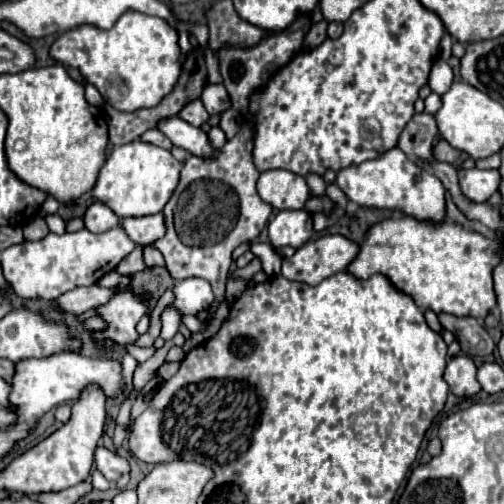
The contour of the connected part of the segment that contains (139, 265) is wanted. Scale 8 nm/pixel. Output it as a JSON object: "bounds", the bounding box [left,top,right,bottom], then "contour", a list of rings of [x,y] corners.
{"bounds":[116,246,146,276],"contour":[[[138,246],[132,254],[128,254],[126,258],[122,258],[122,262],[116,266],[116,272],[126,276],[126,274],[134,274],[134,272],[142,272],[146,266],[142,262],[142,248]]]}

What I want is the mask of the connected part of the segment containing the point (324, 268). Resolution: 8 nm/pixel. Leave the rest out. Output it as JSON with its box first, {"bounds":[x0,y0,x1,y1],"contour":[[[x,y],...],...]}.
{"bounds":[282,234,360,286],"contour":[[[340,234],[322,236],[300,246],[292,258],[284,258],[282,276],[316,286],[324,278],[346,270],[358,252],[360,246]]]}

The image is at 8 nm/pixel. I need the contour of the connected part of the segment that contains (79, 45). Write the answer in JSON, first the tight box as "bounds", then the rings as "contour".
{"bounds":[50,10,180,112],"contour":[[[136,10],[124,12],[110,30],[100,30],[96,26],[80,26],[80,28],[64,32],[52,44],[50,54],[64,66],[78,68],[80,74],[98,88],[102,98],[122,112],[134,112],[138,108],[156,106],[174,88],[174,82],[178,82],[178,74],[180,74],[178,32],[164,18],[148,16]]]}

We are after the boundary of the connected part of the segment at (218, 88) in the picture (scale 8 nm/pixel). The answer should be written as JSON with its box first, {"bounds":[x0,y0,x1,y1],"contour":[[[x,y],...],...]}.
{"bounds":[202,84,230,114],"contour":[[[208,84],[202,92],[202,102],[210,114],[222,114],[230,108],[230,96],[222,84]]]}

